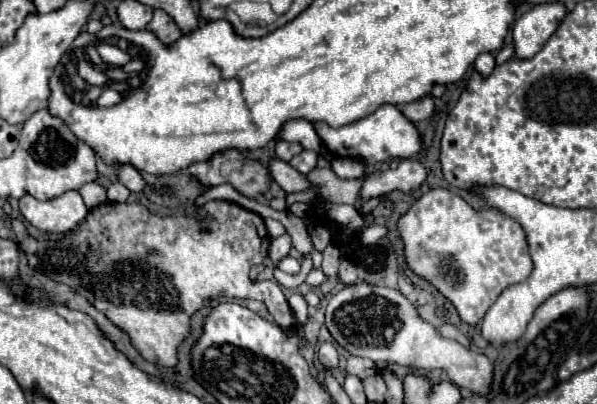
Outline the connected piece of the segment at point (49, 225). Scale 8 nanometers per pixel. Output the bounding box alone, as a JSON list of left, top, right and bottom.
[19,190,87,232]

